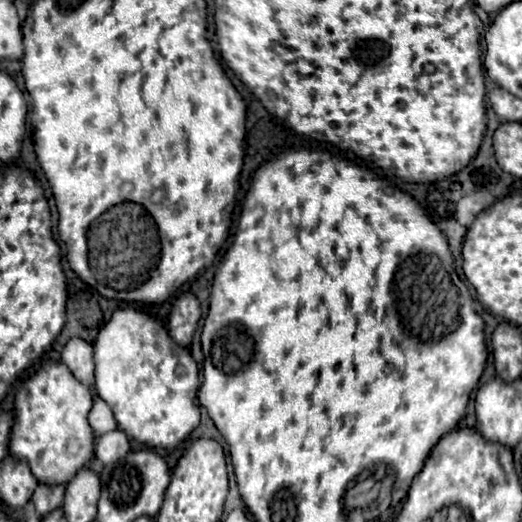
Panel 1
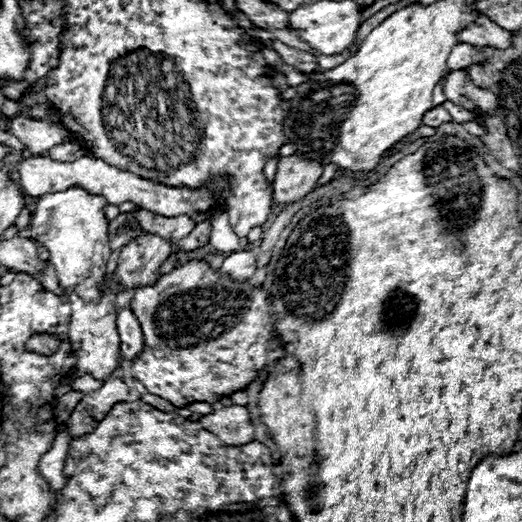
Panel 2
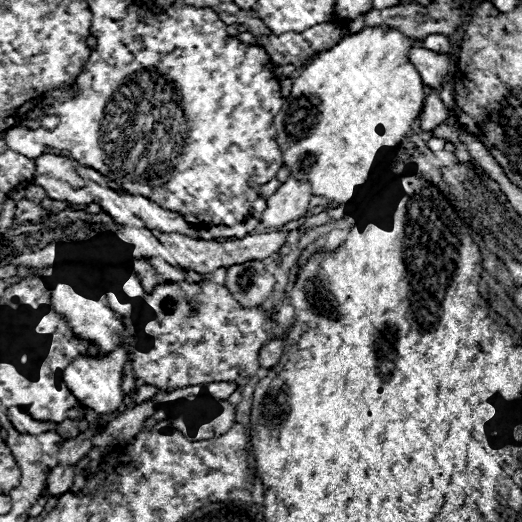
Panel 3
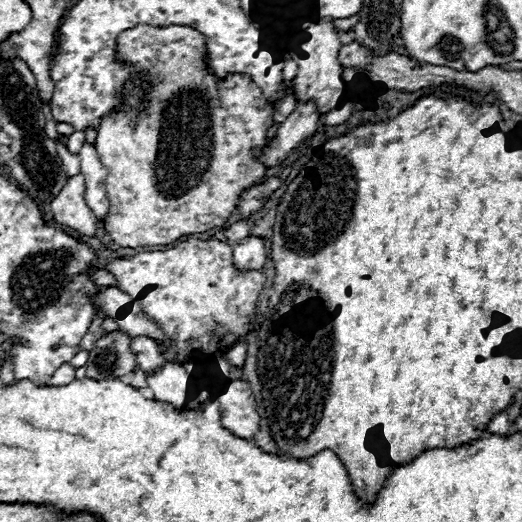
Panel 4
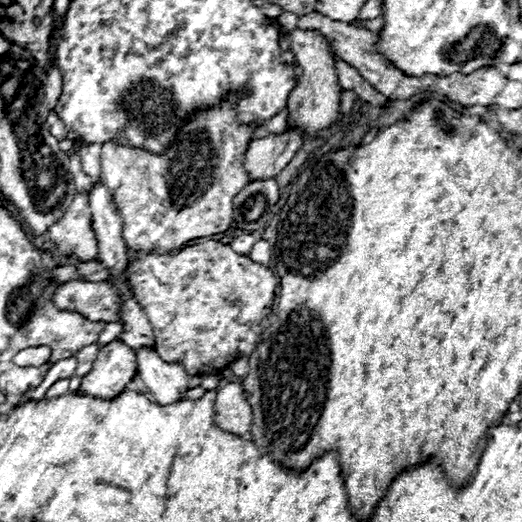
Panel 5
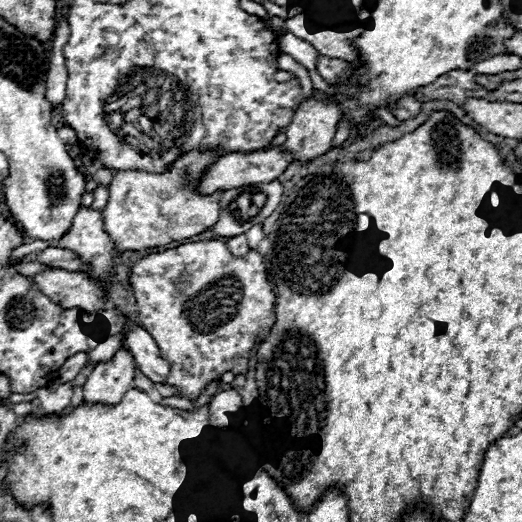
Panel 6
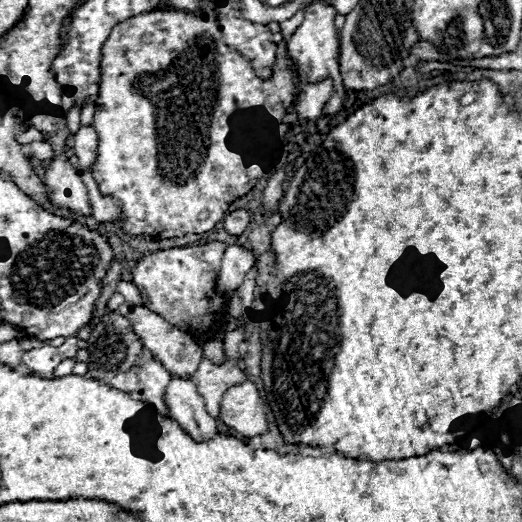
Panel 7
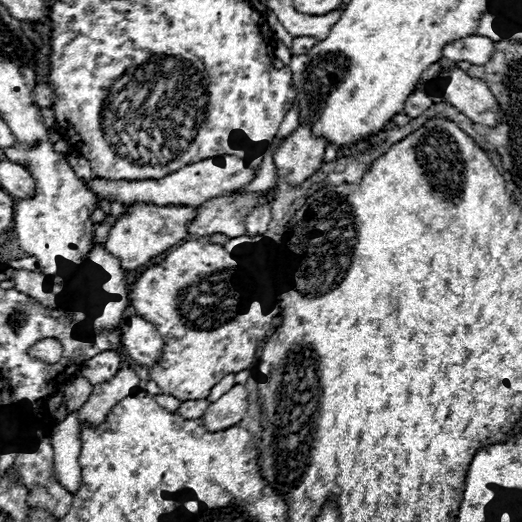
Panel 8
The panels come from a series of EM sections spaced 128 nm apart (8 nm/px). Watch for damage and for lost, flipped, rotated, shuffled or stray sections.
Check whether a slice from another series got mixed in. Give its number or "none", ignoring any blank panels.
1

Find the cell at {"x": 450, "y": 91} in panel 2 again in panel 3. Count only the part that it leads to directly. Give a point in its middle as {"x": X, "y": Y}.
{"x": 433, "y": 68}

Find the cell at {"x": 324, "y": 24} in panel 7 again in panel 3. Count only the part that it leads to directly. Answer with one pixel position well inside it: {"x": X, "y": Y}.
{"x": 286, "y": 205}

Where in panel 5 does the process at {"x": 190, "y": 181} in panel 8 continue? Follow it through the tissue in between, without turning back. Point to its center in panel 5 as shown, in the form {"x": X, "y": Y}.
{"x": 265, "y": 159}

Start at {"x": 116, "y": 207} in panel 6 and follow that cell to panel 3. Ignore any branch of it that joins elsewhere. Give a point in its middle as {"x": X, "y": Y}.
{"x": 151, "y": 271}

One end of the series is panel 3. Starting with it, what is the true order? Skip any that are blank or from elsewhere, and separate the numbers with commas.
3, 2, 8, 6, 5, 4, 7

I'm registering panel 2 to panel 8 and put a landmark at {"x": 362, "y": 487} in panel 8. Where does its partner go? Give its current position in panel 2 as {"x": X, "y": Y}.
{"x": 374, "y": 507}

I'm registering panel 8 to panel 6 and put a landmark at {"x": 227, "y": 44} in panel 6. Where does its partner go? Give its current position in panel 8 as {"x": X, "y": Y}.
{"x": 235, "y": 33}

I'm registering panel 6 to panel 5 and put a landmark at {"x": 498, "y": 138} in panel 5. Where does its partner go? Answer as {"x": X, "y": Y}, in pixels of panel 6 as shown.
{"x": 498, "y": 141}

